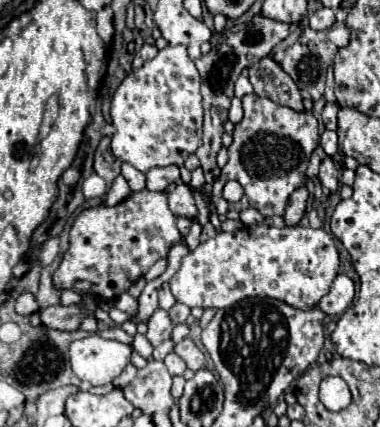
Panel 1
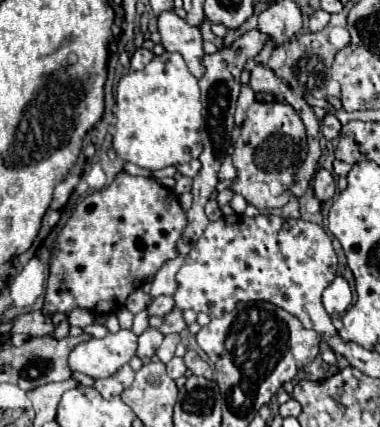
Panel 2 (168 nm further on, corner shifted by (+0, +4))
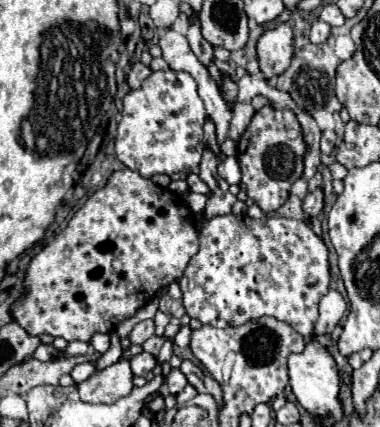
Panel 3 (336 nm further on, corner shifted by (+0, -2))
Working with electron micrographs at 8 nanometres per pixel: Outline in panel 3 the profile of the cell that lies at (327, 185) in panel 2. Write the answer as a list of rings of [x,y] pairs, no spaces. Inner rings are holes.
[[[320,188],[314,190],[314,192],[310,192],[310,194],[304,198],[304,202],[302,202],[302,210],[304,210],[310,218],[318,216],[318,214],[322,212],[322,206],[324,206],[324,194],[322,194]]]

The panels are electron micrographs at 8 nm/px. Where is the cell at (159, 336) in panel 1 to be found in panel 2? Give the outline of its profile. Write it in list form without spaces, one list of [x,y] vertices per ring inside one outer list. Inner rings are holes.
[[[148,328],[144,334],[140,334],[138,338],[138,356],[140,358],[152,358],[158,350],[158,346],[162,344],[164,334],[158,328]]]

